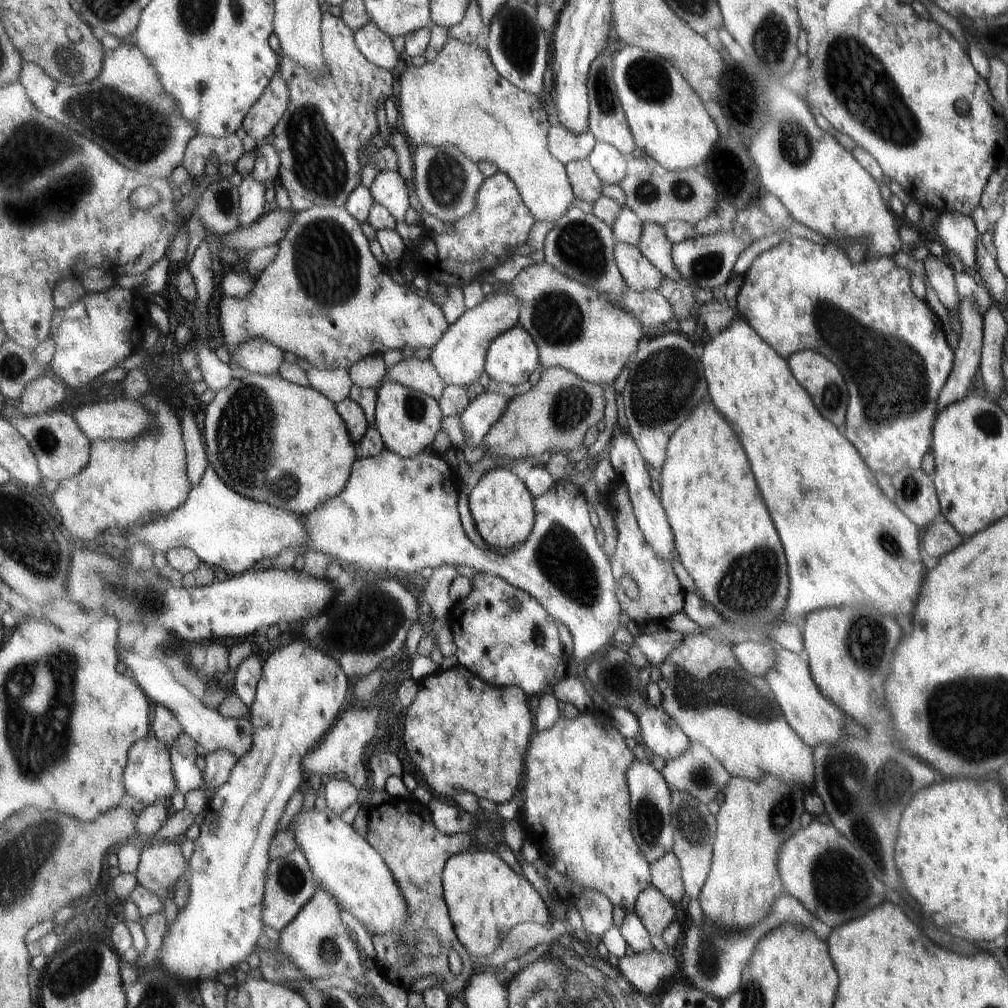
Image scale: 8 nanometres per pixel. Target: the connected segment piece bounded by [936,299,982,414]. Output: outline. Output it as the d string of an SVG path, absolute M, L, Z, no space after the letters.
M969 300L958 303L958 317L961 332L947 381L938 391L936 414L947 406L965 397L965 391L971 384L971 378L978 370L979 354L982 348L982 316L978 308Z

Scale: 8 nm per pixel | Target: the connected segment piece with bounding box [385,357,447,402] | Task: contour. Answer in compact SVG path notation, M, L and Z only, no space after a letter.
M411 358L399 362L397 366L387 368L386 380L403 384L405 388L423 392L437 401L441 401L444 396L447 382L441 378L435 364L429 360L419 360Z

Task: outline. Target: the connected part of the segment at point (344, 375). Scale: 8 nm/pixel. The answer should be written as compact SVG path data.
M350 364L344 368L325 368L320 370L311 366L307 370L310 387L328 397L335 405L350 399L353 382L350 376Z

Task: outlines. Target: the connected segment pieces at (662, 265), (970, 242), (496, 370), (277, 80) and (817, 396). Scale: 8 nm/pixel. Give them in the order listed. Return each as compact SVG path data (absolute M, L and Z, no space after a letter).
M653 222L644 224L643 235L638 246L640 252L668 279L689 285L690 282L686 282L673 263L673 246L663 227Z
M943 212L934 220L933 227L944 250L954 253L967 270L975 272L975 243L979 234L970 218L957 212Z
M520 326L493 340L485 366L491 380L513 387L527 382L535 370L543 370L537 342Z
M278 72L276 76L273 76L272 83L265 90L264 96L261 96L249 112L241 133L253 138L257 146L262 146L260 142L275 131L289 106L290 89Z
M808 349L790 355L786 364L797 384L807 390L807 394L813 400L813 406L817 408L817 412L821 412L821 416L825 416L825 420L829 420L837 428L837 432L843 434L845 432L843 430L845 404L847 404L848 400L847 392L845 392L845 382L843 382L839 370L821 354Z

